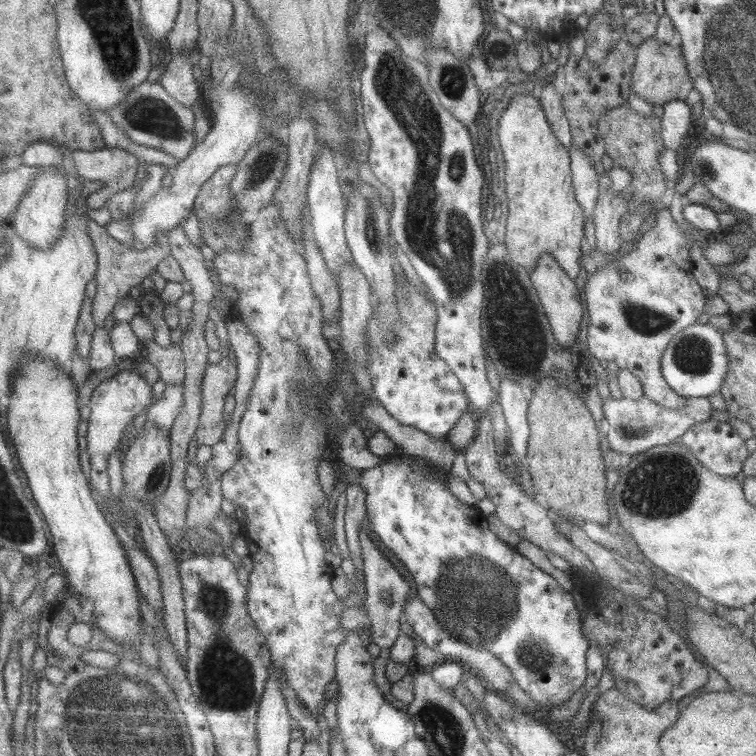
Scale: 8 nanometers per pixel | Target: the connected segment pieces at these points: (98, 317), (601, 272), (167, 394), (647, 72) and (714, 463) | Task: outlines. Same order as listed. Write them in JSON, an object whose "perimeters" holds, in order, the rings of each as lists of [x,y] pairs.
{"perimeters":[[[[90,220],[89,230],[98,252],[98,271],[95,278],[98,282],[98,293],[94,300],[93,320],[95,320],[95,326],[101,328],[105,326],[105,320],[109,318],[113,308],[121,302],[121,298],[129,295],[129,290],[133,286],[141,286],[144,278],[157,270],[157,266],[167,256],[172,255],[172,248],[169,232],[161,233],[154,245],[146,246],[142,251],[136,251],[115,240],[109,235],[104,225],[100,226],[93,220]]],[[[665,207],[657,211],[650,217],[649,225],[641,229],[627,254],[617,259],[605,259],[595,272],[587,276],[584,282],[583,302],[586,304],[589,319],[585,330],[589,354],[598,361],[612,360],[619,369],[628,370],[641,383],[645,397],[653,400],[661,408],[675,410],[684,407],[686,398],[679,396],[667,386],[660,371],[660,358],[670,338],[683,331],[683,328],[694,324],[703,313],[703,305],[707,298],[703,296],[692,275],[694,266],[686,244],[695,240],[692,235],[677,227],[669,215],[670,212],[671,210]]],[[[184,382],[183,385],[168,384],[155,404],[149,408],[146,420],[156,422],[164,431],[170,434],[185,403]]],[[[649,37],[635,48],[630,83],[637,98],[644,100],[651,106],[663,106],[671,100],[684,101],[687,99],[687,94],[693,90],[693,86],[691,78],[687,74],[687,66],[685,66],[680,46],[671,48],[667,44],[659,44],[655,38]]],[[[709,418],[692,424],[681,438],[680,444],[688,448],[707,470],[714,472],[717,476],[734,478],[735,474],[742,470],[743,461],[748,455],[745,443],[737,431],[729,427],[729,423],[724,422],[724,420],[720,422],[717,418]]]]}

